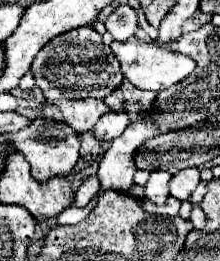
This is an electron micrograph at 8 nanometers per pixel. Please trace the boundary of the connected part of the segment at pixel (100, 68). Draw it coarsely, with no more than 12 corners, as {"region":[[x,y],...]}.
{"region":[[92,26],[52,38],[32,74],[48,104],[104,100],[124,80]]}

